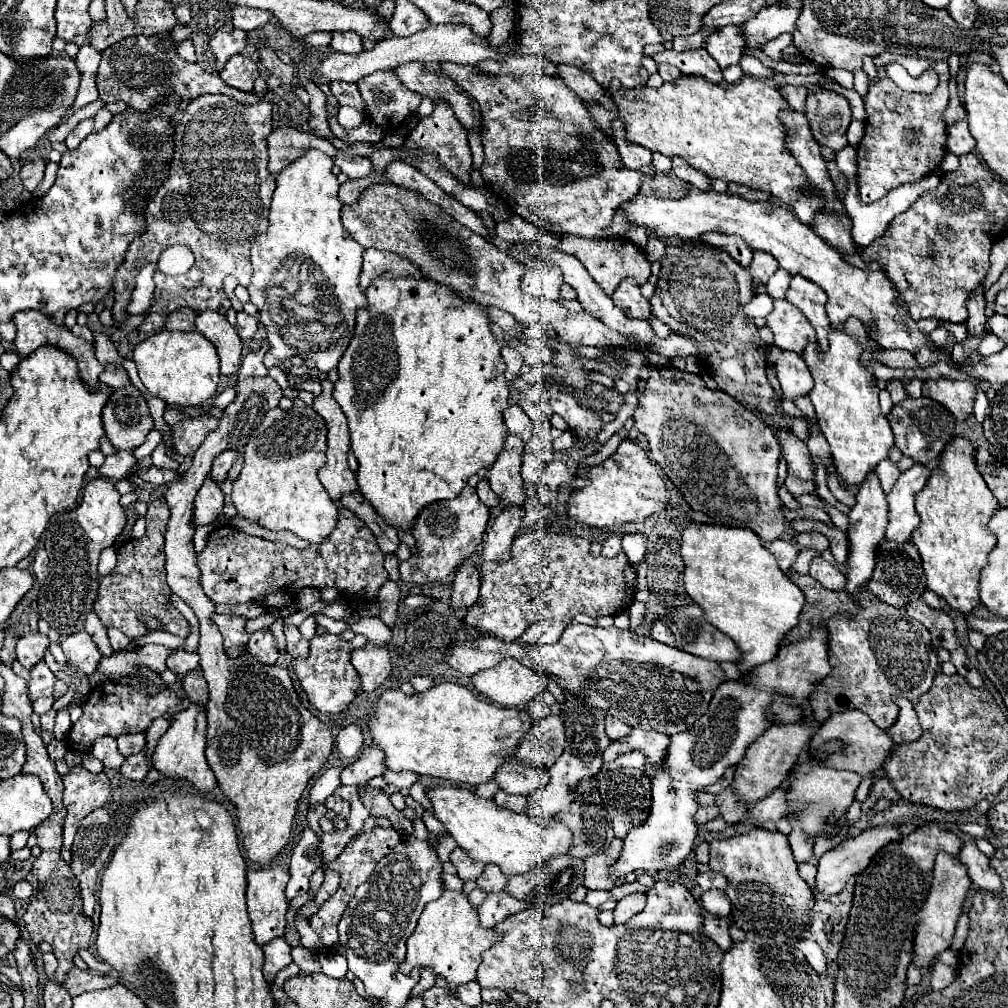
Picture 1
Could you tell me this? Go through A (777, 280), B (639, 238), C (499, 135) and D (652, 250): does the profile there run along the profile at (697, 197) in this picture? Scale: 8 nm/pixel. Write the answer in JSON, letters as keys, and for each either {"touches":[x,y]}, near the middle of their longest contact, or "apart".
{"A":{"touches":[786,270]},"B":{"touches":[643,228]},"C":{"touches":[636,194]},"D":{"touches":[656,235]}}

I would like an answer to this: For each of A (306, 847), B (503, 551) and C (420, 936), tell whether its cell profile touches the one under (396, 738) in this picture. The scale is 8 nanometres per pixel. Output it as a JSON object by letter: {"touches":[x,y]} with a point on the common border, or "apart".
{"A":"apart","B":"apart","C":"apart"}

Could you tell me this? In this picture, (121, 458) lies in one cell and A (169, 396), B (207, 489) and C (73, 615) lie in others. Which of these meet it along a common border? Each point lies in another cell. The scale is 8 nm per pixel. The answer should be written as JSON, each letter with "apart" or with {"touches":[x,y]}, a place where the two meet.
{"A":"apart","B":"apart","C":{"touches":[106,478]}}

